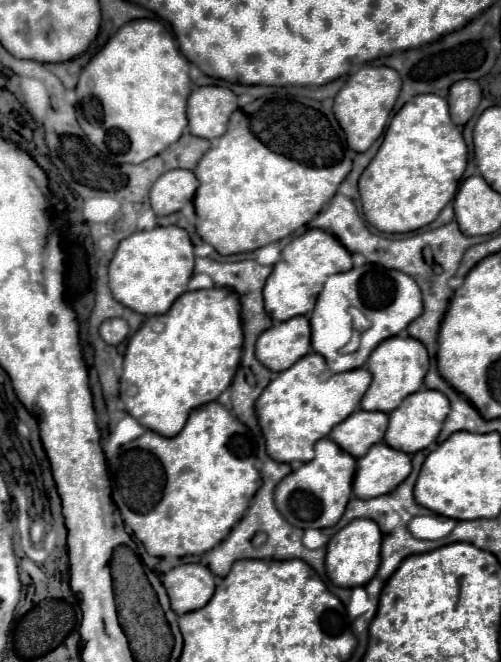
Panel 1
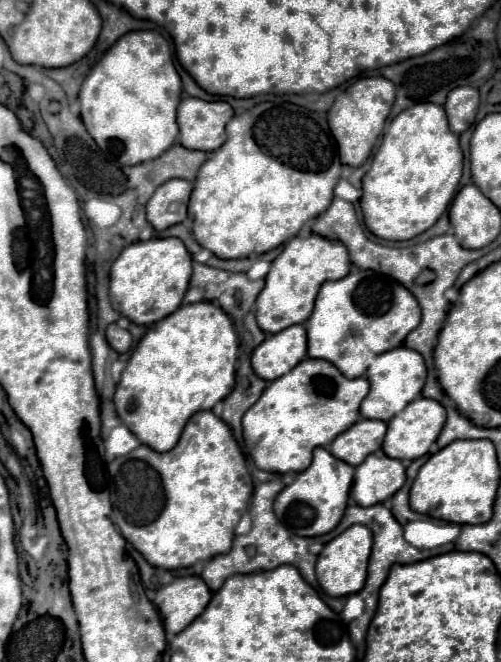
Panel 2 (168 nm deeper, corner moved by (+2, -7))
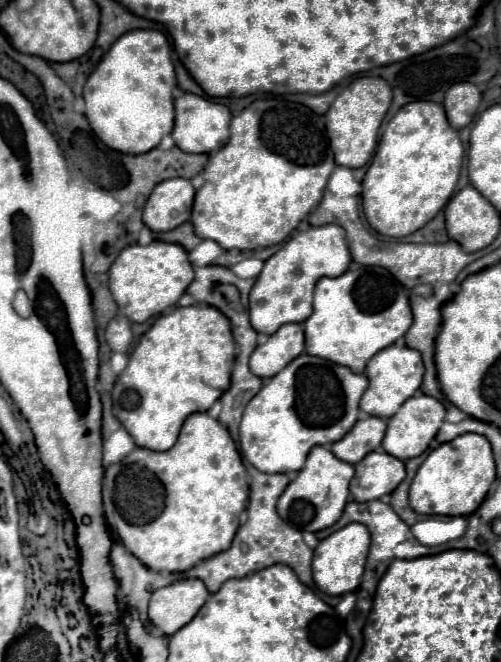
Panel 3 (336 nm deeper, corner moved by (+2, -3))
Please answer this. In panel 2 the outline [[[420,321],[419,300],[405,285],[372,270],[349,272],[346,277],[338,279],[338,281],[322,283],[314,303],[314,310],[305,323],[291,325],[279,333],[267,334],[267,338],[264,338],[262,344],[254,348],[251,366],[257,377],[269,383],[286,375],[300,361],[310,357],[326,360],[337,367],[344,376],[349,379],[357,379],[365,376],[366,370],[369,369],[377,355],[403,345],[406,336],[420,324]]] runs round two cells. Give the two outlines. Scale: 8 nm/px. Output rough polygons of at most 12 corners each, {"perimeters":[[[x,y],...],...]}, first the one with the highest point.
{"perimeters":[[[372,270],[320,286],[307,357],[349,379],[403,345],[419,300]],[[304,324],[267,334],[251,366],[268,383],[307,358]]]}

